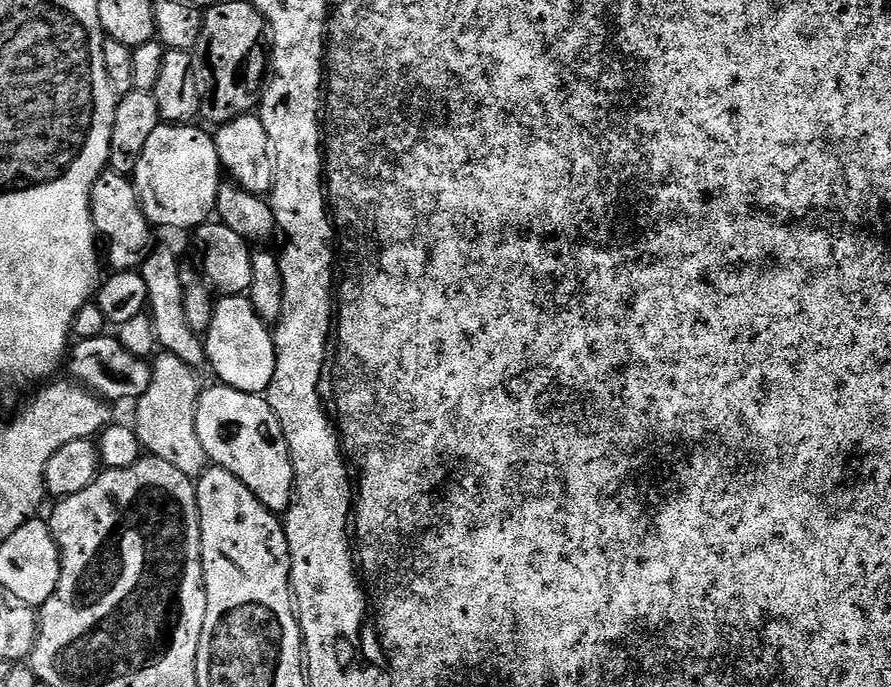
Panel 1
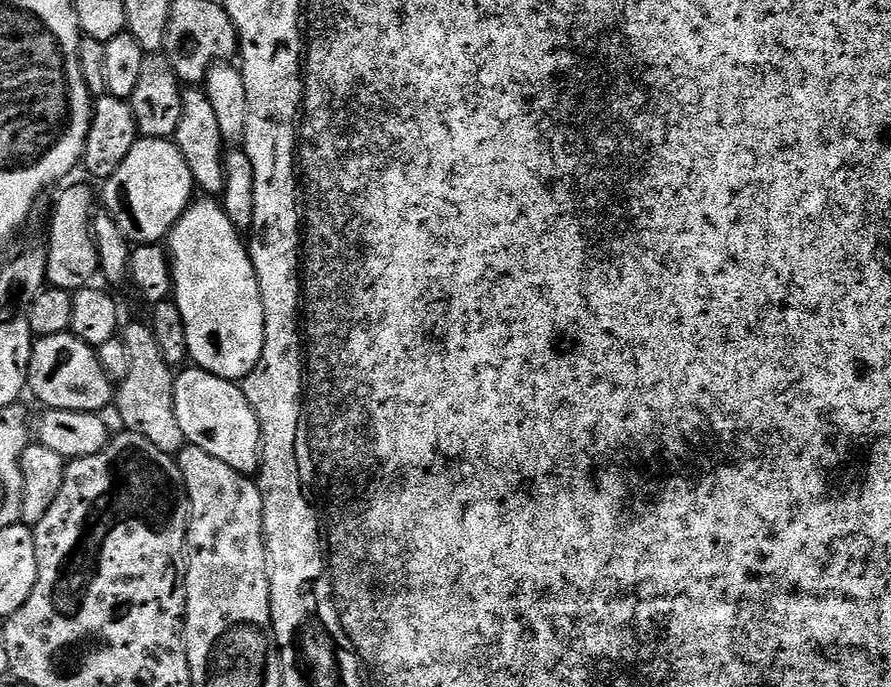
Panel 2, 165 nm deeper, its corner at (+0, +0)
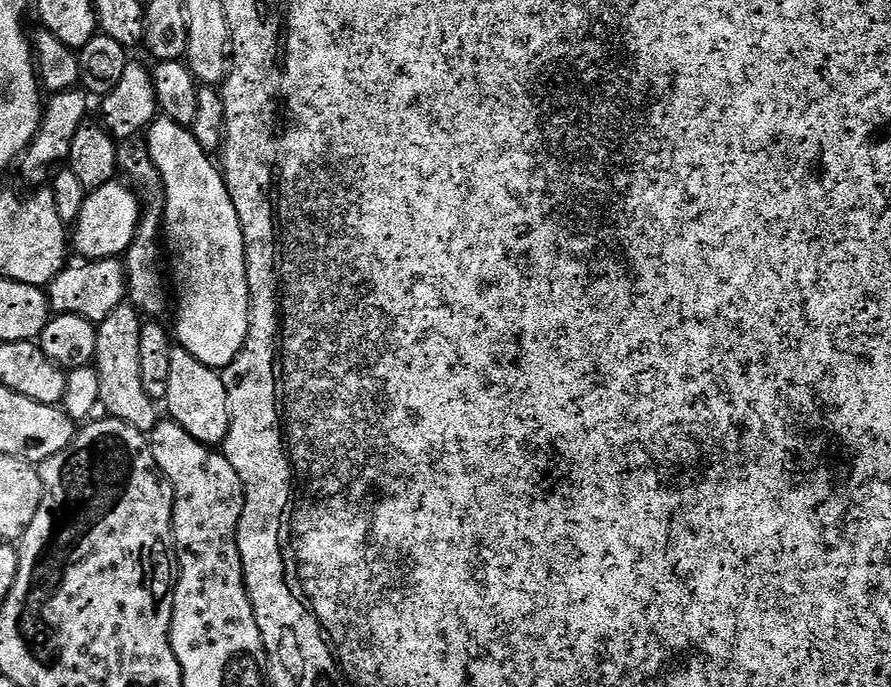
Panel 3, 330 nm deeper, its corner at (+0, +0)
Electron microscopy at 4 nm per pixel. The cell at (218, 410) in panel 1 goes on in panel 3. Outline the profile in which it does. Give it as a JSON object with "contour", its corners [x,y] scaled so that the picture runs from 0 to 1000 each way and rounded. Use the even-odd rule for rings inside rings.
{"contour":[[[194,505],[191,521],[191,568],[186,592],[187,604],[209,626],[222,643],[235,649],[250,648],[258,626],[258,591],[251,560],[251,549],[241,536],[232,536],[222,521],[218,521],[207,507]]]}

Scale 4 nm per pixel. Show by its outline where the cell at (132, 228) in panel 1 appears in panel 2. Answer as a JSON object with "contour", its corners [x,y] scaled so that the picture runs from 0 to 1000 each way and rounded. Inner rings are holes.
{"contour":[[[102,266],[80,268],[72,271],[77,274],[66,275],[67,287],[58,303],[58,328],[54,332],[52,360],[54,362],[53,412],[59,419],[83,426],[100,410],[107,409],[103,406],[112,396],[112,377],[103,345],[103,310],[110,297],[109,281],[108,285],[103,281]]]}

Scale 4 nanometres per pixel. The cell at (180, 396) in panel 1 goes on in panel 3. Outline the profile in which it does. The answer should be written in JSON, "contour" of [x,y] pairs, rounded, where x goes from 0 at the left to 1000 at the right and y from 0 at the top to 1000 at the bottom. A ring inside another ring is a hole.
{"contour":[[[144,440],[135,443],[128,457],[118,463],[110,475],[110,509],[105,534],[112,546],[112,585],[119,591],[121,606],[150,620],[150,626],[169,632],[177,616],[177,588],[159,563],[159,521],[155,521],[158,470],[158,456]]]}

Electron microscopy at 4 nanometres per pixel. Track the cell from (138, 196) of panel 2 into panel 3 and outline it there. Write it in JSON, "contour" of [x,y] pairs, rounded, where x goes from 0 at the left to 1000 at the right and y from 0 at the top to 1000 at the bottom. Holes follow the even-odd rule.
{"contour":[[[134,261],[125,262],[119,271],[104,274],[95,284],[90,316],[79,344],[84,371],[85,367],[90,371],[86,374],[95,380],[135,376],[150,352],[153,332],[157,328],[159,293],[143,266],[135,266]]]}

